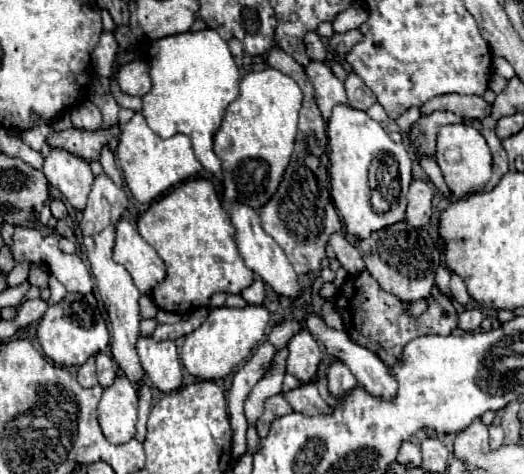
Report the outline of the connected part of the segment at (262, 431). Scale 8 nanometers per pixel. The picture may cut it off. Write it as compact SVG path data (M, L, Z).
M282 394L270 396L270 400L266 400L266 404L264 404L264 414L258 418L258 424L256 424L258 436L260 436L260 438L266 438L268 432L270 432L270 424L272 424L276 418L288 414L290 410L292 410L292 408L290 408L290 404L282 398Z

